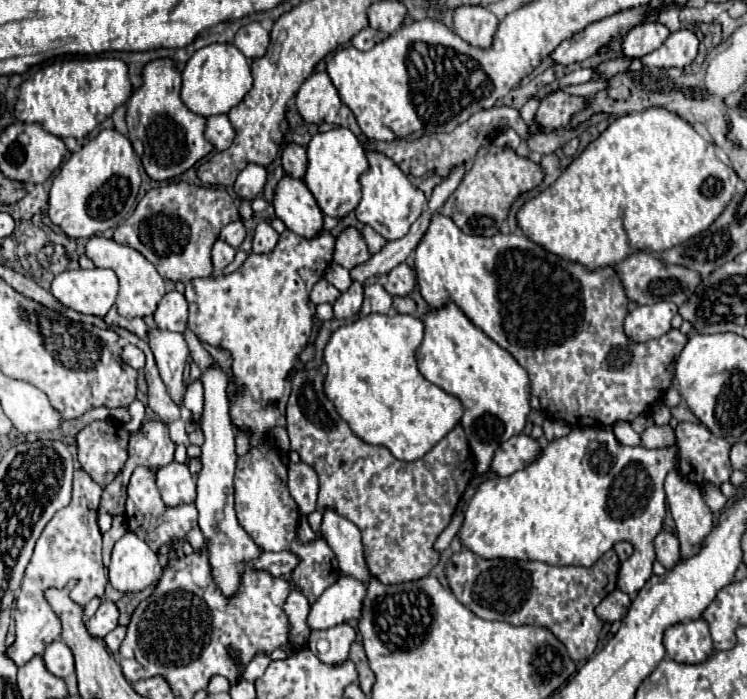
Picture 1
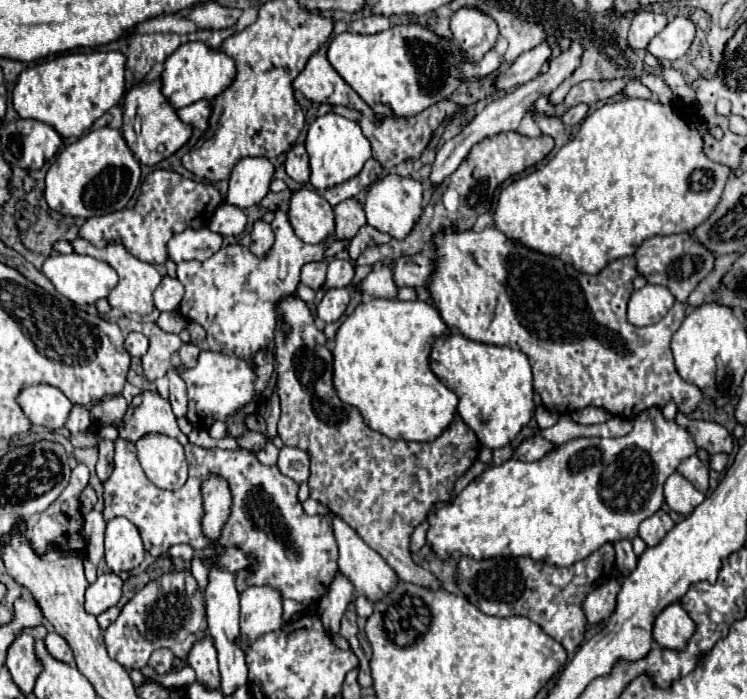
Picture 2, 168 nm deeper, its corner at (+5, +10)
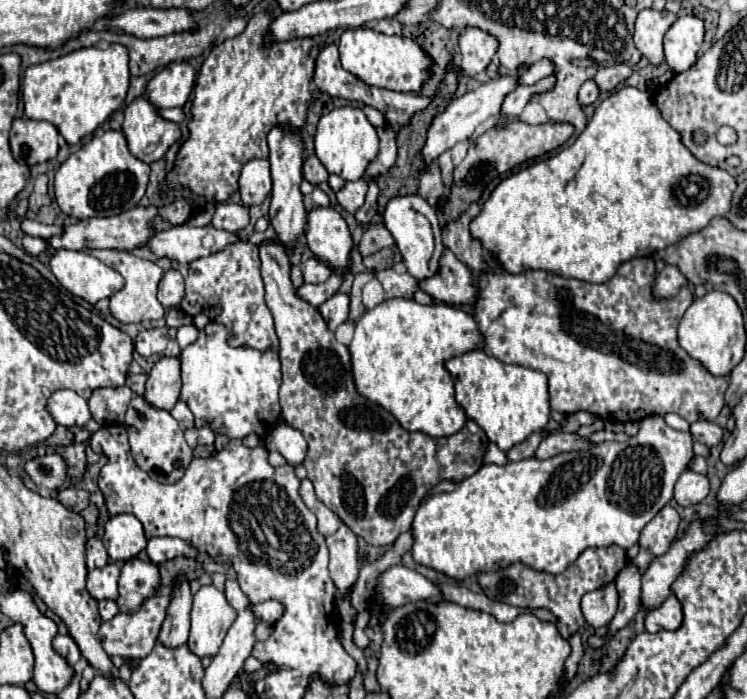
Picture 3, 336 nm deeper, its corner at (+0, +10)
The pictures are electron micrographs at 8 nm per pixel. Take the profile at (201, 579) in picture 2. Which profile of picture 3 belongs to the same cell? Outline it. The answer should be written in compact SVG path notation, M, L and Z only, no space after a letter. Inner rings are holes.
M204 585L194 595L192 603L192 629L188 639L188 649L204 657L216 657L218 649L230 629L236 613L228 605L224 591L218 591L214 585Z

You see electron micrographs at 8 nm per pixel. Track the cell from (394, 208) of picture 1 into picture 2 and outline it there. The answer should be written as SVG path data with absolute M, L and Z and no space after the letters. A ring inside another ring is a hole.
M387 175L369 187L365 199L365 213L367 213L367 223L371 227L389 233L395 239L405 239L415 227L415 221L423 213L423 187L419 181L411 177Z

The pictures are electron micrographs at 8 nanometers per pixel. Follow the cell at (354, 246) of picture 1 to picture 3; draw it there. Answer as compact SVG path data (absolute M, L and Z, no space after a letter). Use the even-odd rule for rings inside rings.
M358 179L358 181L346 183L346 185L336 193L336 199L338 199L338 203L342 205L344 211L356 213L356 211L364 205L366 189L368 189L368 183L362 181L362 179Z

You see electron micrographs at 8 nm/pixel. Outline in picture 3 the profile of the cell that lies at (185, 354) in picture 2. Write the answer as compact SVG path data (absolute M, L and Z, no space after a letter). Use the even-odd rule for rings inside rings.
M184 325L184 327L178 329L178 337L176 337L176 341L178 341L178 345L184 349L186 345L194 343L196 337L198 337L198 329L196 329L194 325Z

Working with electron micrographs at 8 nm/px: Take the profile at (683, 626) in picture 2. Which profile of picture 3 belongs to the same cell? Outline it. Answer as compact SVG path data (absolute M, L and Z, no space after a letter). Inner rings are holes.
M670 595L658 609L648 611L644 619L644 627L648 633L658 633L662 629L678 629L682 625L682 605Z

